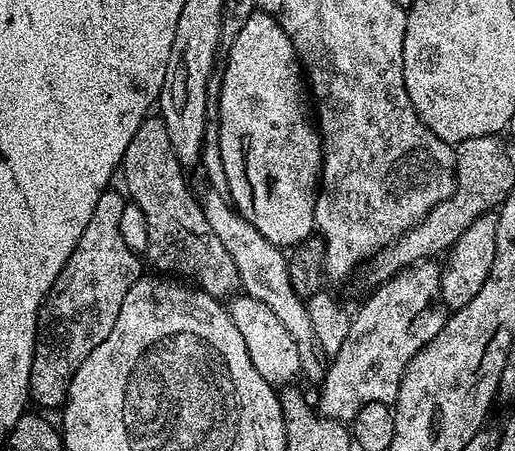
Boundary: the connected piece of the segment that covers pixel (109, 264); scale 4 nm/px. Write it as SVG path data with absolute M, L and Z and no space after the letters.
M105 191L98 203L94 203L94 215L90 215L82 239L78 239L70 259L66 259L66 267L62 267L36 314L36 342L34 359L30 363L28 395L31 404L41 405L36 406L41 410L63 406L74 371L78 371L86 355L110 335L110 327L114 327L118 311L122 311L126 291L130 291L132 284L142 276L141 258L126 247L119 226L126 204L125 194L112 192Z

